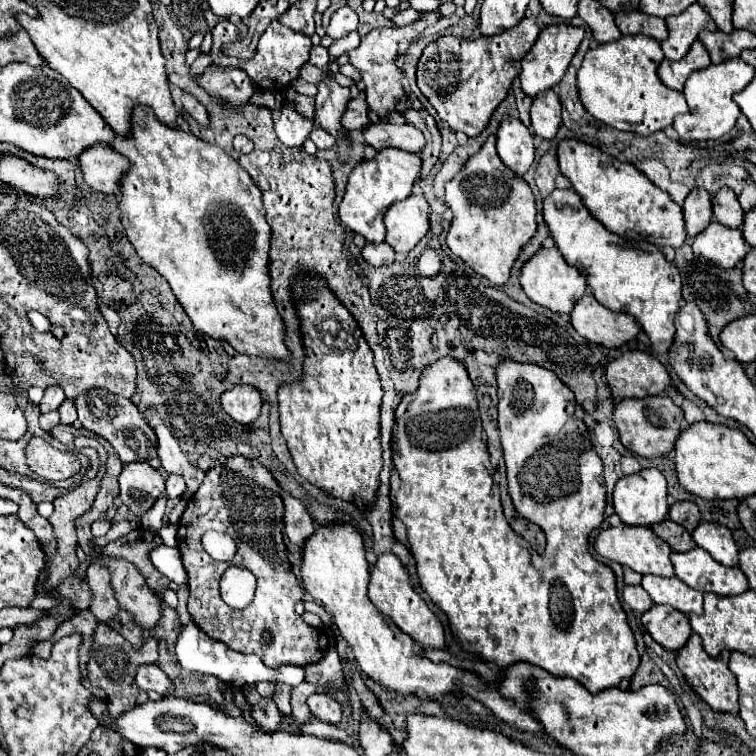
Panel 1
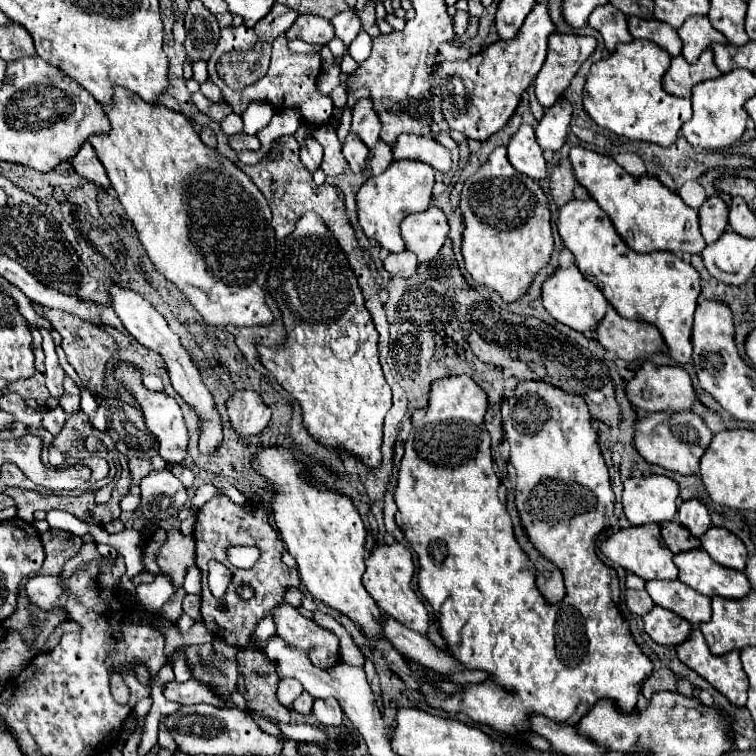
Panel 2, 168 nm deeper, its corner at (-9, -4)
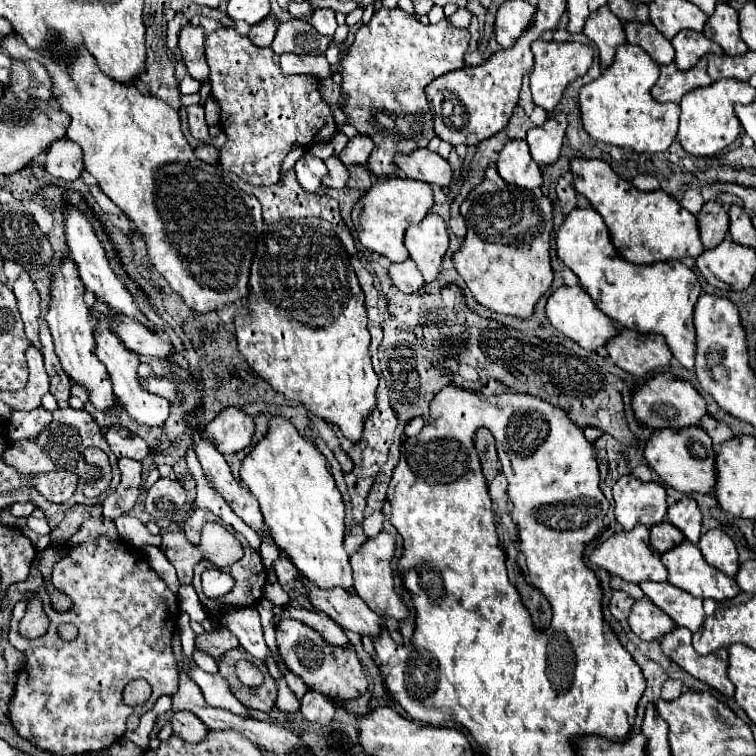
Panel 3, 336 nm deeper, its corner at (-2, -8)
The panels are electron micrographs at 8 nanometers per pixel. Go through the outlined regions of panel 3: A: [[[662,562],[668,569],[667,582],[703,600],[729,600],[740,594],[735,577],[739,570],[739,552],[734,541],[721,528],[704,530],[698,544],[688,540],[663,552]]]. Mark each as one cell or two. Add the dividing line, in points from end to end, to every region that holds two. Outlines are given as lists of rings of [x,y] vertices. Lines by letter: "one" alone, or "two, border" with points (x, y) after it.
A: two, border (697, 544), (701, 554), (711, 565), (723, 573), (734, 577)

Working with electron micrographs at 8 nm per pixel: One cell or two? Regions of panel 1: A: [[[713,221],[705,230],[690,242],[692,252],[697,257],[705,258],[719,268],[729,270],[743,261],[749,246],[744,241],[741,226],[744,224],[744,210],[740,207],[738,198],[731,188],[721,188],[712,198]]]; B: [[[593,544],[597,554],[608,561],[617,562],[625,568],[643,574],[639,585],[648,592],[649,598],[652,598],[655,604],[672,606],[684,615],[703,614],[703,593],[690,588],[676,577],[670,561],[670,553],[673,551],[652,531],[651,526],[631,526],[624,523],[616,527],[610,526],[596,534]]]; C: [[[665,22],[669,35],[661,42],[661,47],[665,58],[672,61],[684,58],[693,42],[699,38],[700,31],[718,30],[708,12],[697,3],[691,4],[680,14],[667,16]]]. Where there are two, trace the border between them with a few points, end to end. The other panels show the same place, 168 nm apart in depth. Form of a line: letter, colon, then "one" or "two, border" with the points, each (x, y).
A: two, border (713, 221), (716, 220), (728, 227), (740, 229)
B: two, border (643, 575), (648, 573), (662, 576), (674, 575)
C: one

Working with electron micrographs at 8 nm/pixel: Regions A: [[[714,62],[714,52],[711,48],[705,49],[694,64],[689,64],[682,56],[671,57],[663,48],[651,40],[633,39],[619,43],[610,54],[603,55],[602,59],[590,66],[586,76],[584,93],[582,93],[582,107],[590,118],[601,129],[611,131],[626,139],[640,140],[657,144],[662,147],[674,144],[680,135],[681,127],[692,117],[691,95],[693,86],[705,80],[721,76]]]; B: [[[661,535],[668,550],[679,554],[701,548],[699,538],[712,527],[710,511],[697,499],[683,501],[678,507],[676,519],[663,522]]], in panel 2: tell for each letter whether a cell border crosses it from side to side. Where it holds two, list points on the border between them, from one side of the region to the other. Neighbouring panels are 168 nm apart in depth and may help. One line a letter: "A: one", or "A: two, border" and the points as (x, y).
A: two, border (672, 57), (661, 78), (661, 85), (672, 95), (689, 99)
B: two, border (677, 518), (687, 529), (698, 538)

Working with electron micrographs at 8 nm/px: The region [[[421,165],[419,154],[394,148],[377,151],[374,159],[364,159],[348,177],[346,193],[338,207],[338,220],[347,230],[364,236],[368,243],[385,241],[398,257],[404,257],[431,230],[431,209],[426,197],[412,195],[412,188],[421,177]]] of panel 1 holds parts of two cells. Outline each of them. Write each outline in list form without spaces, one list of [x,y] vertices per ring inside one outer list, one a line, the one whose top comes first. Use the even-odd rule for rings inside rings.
[[[387,148],[377,151],[374,159],[361,161],[353,168],[346,184],[346,193],[338,207],[337,218],[347,230],[361,234],[368,243],[380,243],[386,239],[384,225],[386,211],[396,202],[412,195],[412,188],[421,177],[419,154]]]
[[[423,195],[396,202],[386,211],[384,225],[387,233],[385,242],[404,257],[429,234],[431,209]]]

